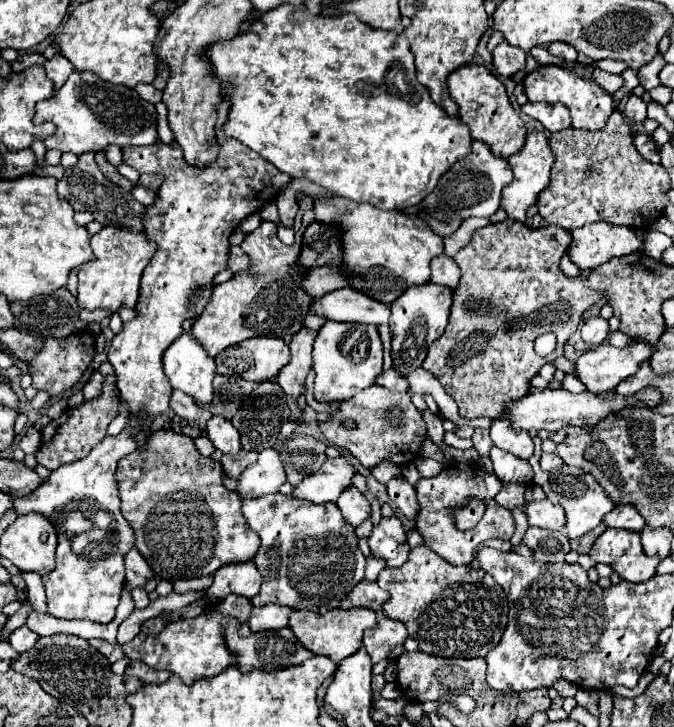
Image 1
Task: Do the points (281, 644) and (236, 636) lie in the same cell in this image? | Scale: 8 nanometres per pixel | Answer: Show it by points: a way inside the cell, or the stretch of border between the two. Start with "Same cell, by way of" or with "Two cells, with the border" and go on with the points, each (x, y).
Same cell, by way of (279, 641), (243, 643)

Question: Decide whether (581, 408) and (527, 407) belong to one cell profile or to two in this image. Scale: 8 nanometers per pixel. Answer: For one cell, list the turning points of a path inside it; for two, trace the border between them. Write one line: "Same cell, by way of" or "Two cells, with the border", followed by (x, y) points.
Same cell, by way of (554, 400)

